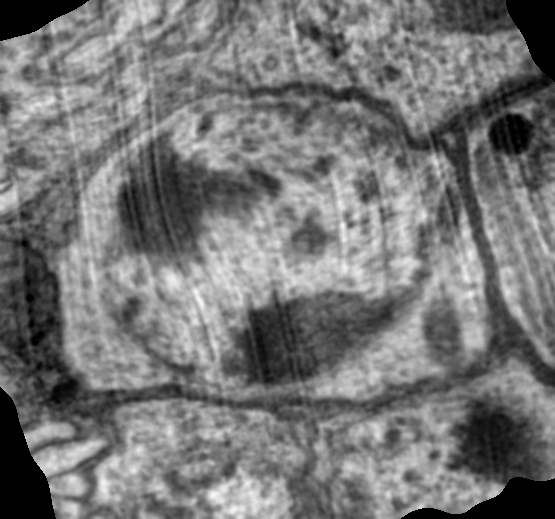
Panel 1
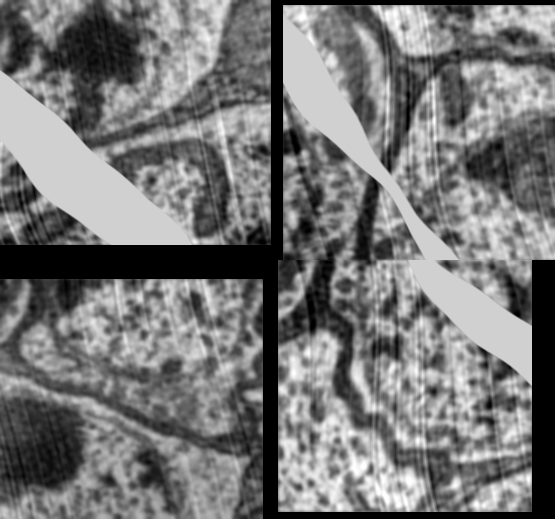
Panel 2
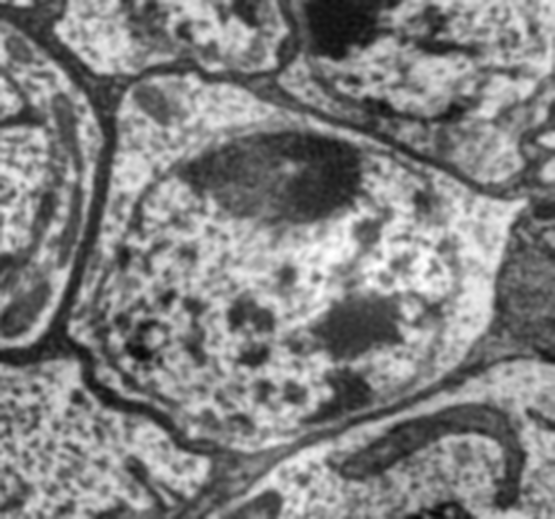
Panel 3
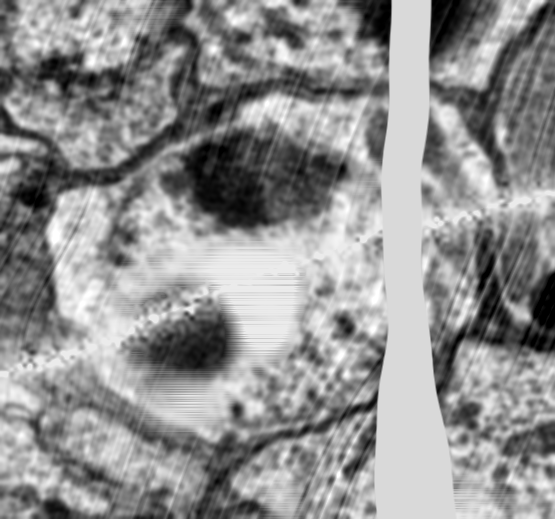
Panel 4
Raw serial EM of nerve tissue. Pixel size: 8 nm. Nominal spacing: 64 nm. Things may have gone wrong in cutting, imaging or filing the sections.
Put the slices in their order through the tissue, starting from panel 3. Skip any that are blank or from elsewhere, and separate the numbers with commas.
3, 2, 1, 4

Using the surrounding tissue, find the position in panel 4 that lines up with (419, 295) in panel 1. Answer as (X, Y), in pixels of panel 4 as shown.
(373, 176)

